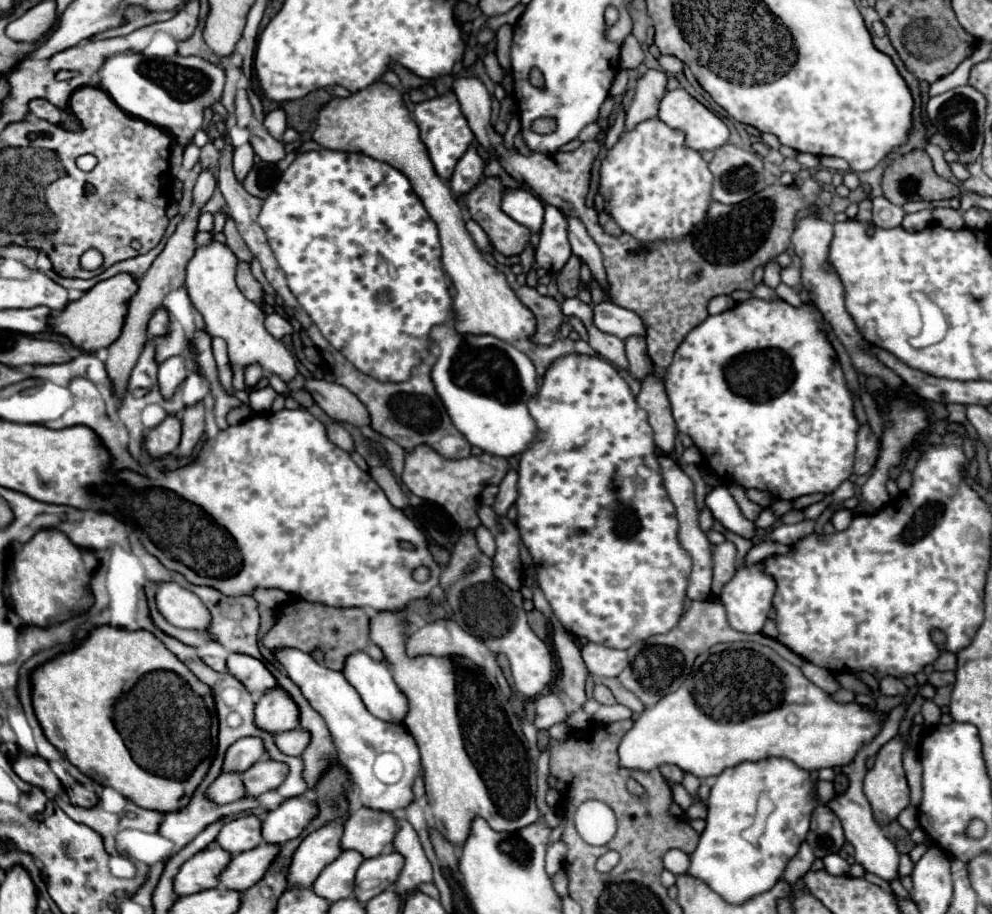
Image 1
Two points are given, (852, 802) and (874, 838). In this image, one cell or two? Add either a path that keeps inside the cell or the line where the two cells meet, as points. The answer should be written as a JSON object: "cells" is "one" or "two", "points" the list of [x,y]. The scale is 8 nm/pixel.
{"cells":"one","points":[[856,822]]}

